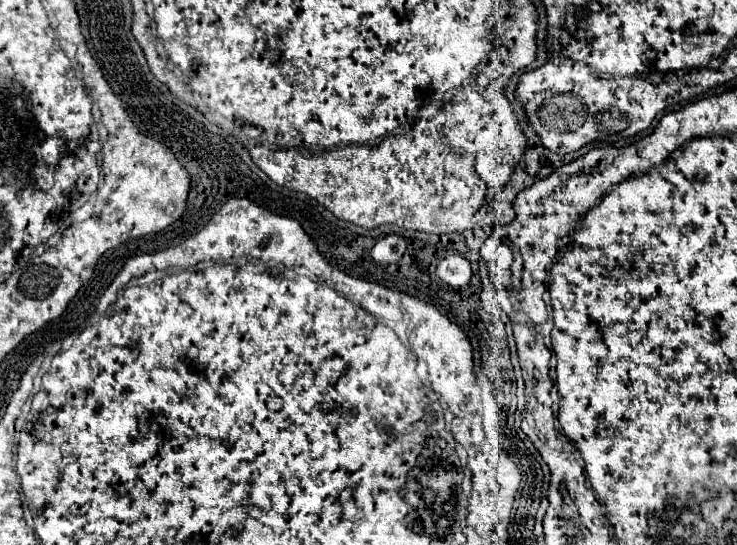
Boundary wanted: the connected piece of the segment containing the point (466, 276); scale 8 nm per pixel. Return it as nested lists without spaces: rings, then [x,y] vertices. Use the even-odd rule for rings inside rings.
[[[450,255],[440,261],[440,279],[450,287],[464,287],[472,279],[472,269],[468,259],[460,255]]]

